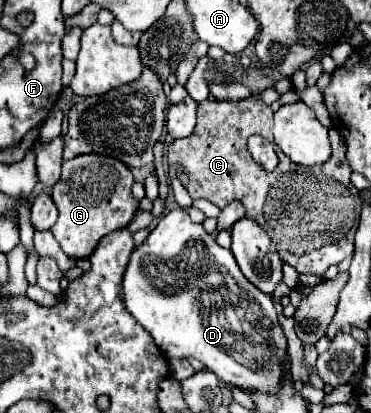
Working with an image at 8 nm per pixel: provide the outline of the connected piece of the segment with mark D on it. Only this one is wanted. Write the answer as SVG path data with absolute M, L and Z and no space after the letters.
M175 208L171 212L167 212L165 216L161 216L159 224L151 230L149 238L135 248L135 252L131 254L131 260L129 260L129 266L127 266L127 272L125 272L125 278L123 278L123 292L125 292L125 306L127 306L127 312L147 330L151 332L151 336L155 338L155 344L165 352L165 356L169 358L197 358L201 364L205 364L205 368L209 372L215 372L217 378L227 384L227 386L237 386L241 390L257 390L257 392L265 392L265 394L277 394L281 390L281 384L283 384L283 378L285 378L285 370L283 370L283 362L289 360L289 352L287 352L287 338L283 334L283 328L277 320L277 310L273 306L273 300L271 296L263 294L261 290L257 290L239 270L231 250L227 248L221 248L215 238L211 234L207 234L203 230L203 224L195 224L191 222L187 210L183 208Z

